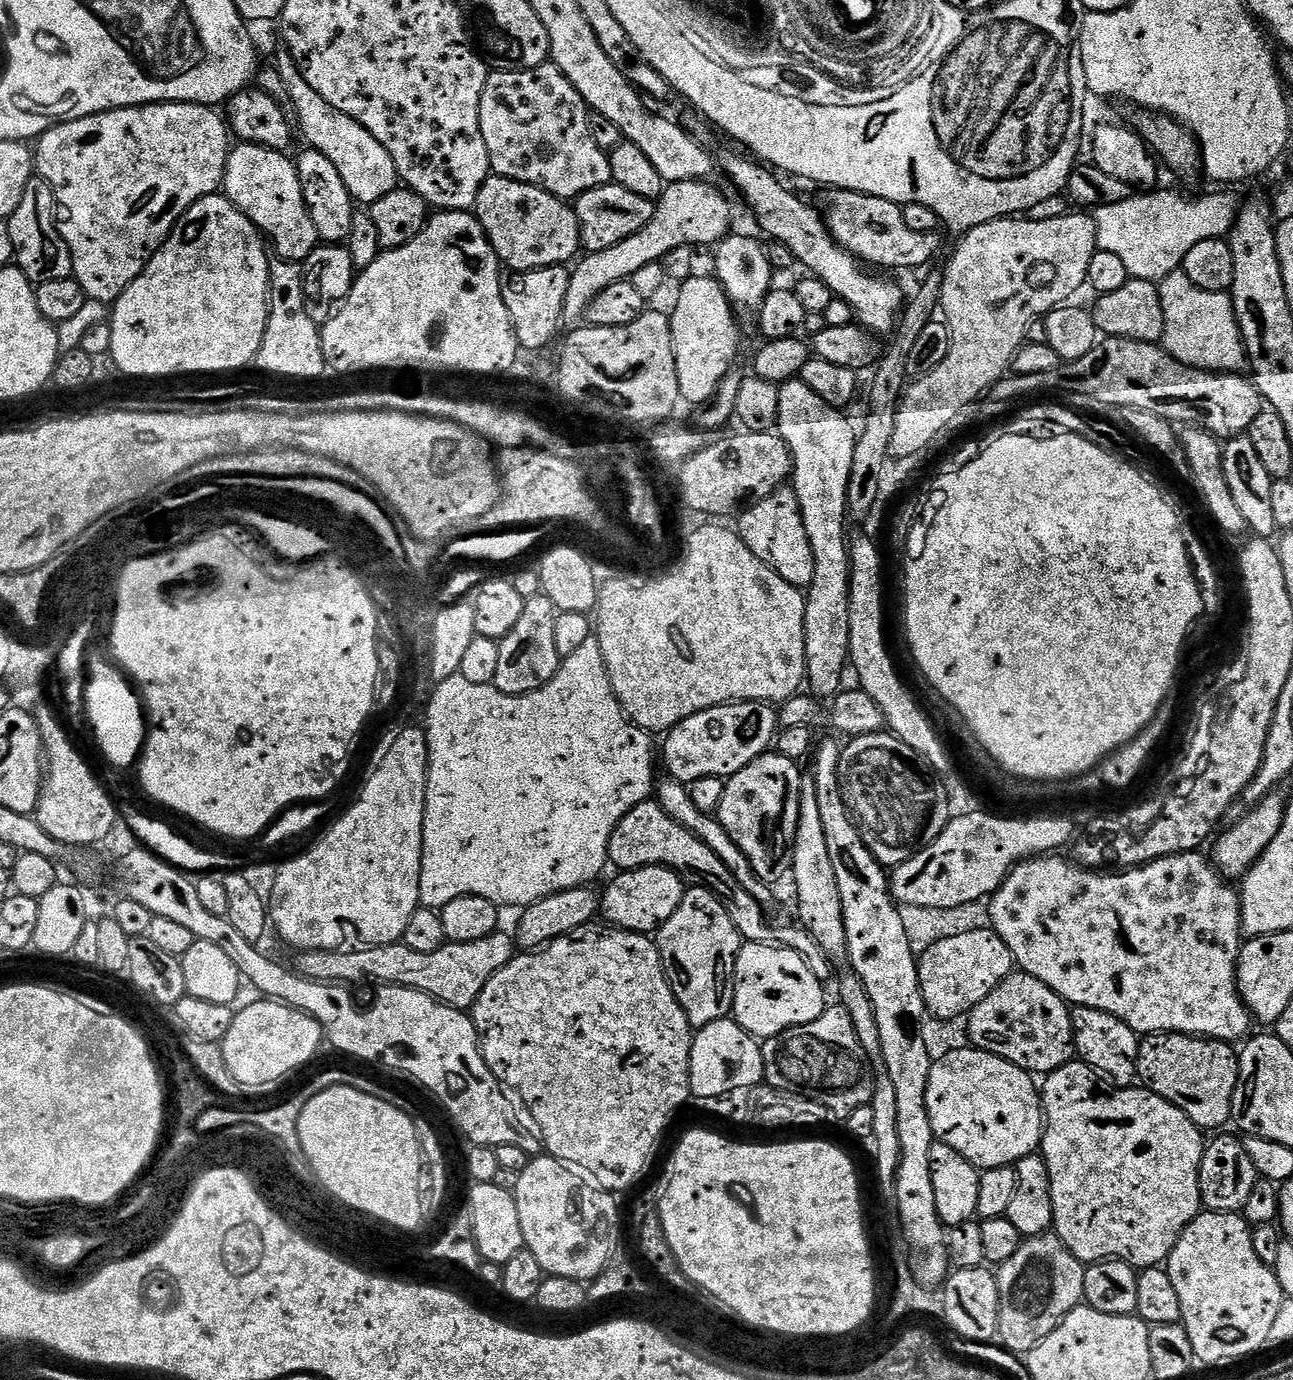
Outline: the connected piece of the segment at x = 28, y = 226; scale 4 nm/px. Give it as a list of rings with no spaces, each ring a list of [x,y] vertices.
[[[33,178],[26,186],[26,194],[18,204],[18,210],[7,219],[10,242],[14,242],[14,264],[33,285],[42,282],[58,282],[72,276],[72,255],[58,232],[58,209],[52,187],[46,181]]]

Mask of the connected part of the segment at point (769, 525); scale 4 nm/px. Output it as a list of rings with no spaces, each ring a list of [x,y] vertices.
[[[791,487],[780,488],[762,502],[745,508],[738,517],[738,535],[755,556],[778,578],[804,590],[814,578],[814,554],[810,550],[810,538],[806,538],[806,526],[802,526],[802,510]]]

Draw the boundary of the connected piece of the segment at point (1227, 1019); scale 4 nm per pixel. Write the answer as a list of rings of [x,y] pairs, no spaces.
[[[1203,851],[1174,854],[1149,864],[1143,864],[1140,868],[1120,870],[1115,874],[1108,870],[1089,870],[1079,867],[1067,859],[1064,861],[1059,858],[1059,855],[1049,854],[1021,861],[1013,866],[1000,888],[990,897],[991,929],[998,933],[1002,942],[1006,942],[1015,967],[1019,971],[1038,978],[1038,982],[1046,982],[1046,986],[1050,986],[1050,990],[1054,990],[1063,1000],[1067,1000],[1069,1005],[1097,1008],[1106,1014],[1114,1014],[1119,1020],[1126,1022],[1126,1026],[1130,1026],[1137,1034],[1144,1036],[1181,1032],[1187,1036],[1203,1036],[1206,1040],[1237,1042],[1236,1040],[1240,1039],[1243,1041],[1253,1031],[1251,1028],[1254,1026],[1254,1019],[1240,1000],[1236,985],[1236,963],[1242,947],[1240,894],[1229,881],[1217,872],[1215,864]]]

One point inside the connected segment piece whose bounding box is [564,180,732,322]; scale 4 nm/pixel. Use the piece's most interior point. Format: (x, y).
(690, 212)

